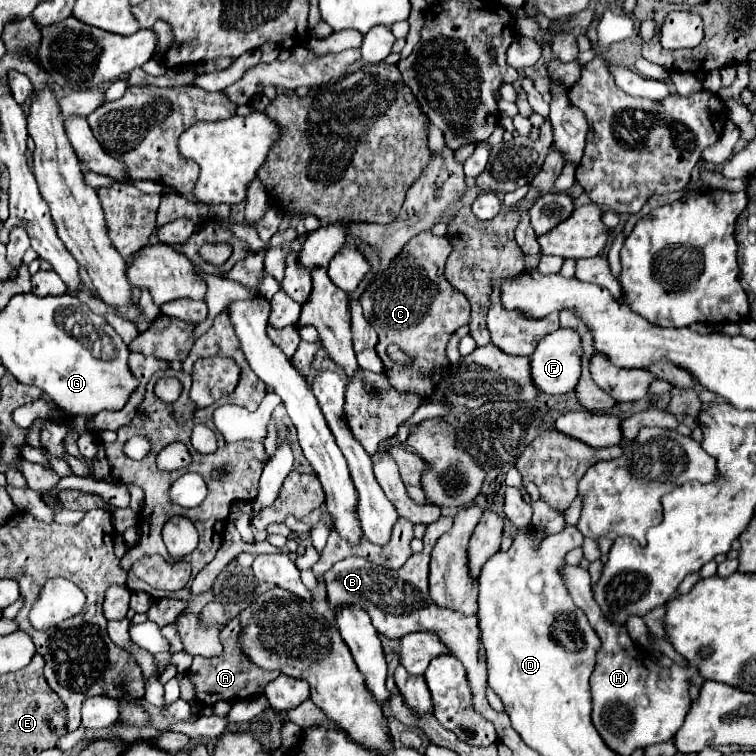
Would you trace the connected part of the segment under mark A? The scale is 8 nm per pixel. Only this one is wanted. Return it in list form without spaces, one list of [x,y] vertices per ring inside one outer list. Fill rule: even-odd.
[[[234,617],[224,631],[220,633],[222,645],[224,645],[224,653],[218,657],[194,657],[194,663],[188,671],[192,683],[196,685],[196,699],[202,705],[214,705],[220,699],[226,701],[240,701],[240,699],[252,699],[252,697],[260,697],[264,693],[264,687],[276,679],[280,673],[278,671],[264,671],[260,667],[256,667],[248,657],[244,657],[240,651],[240,619]]]

